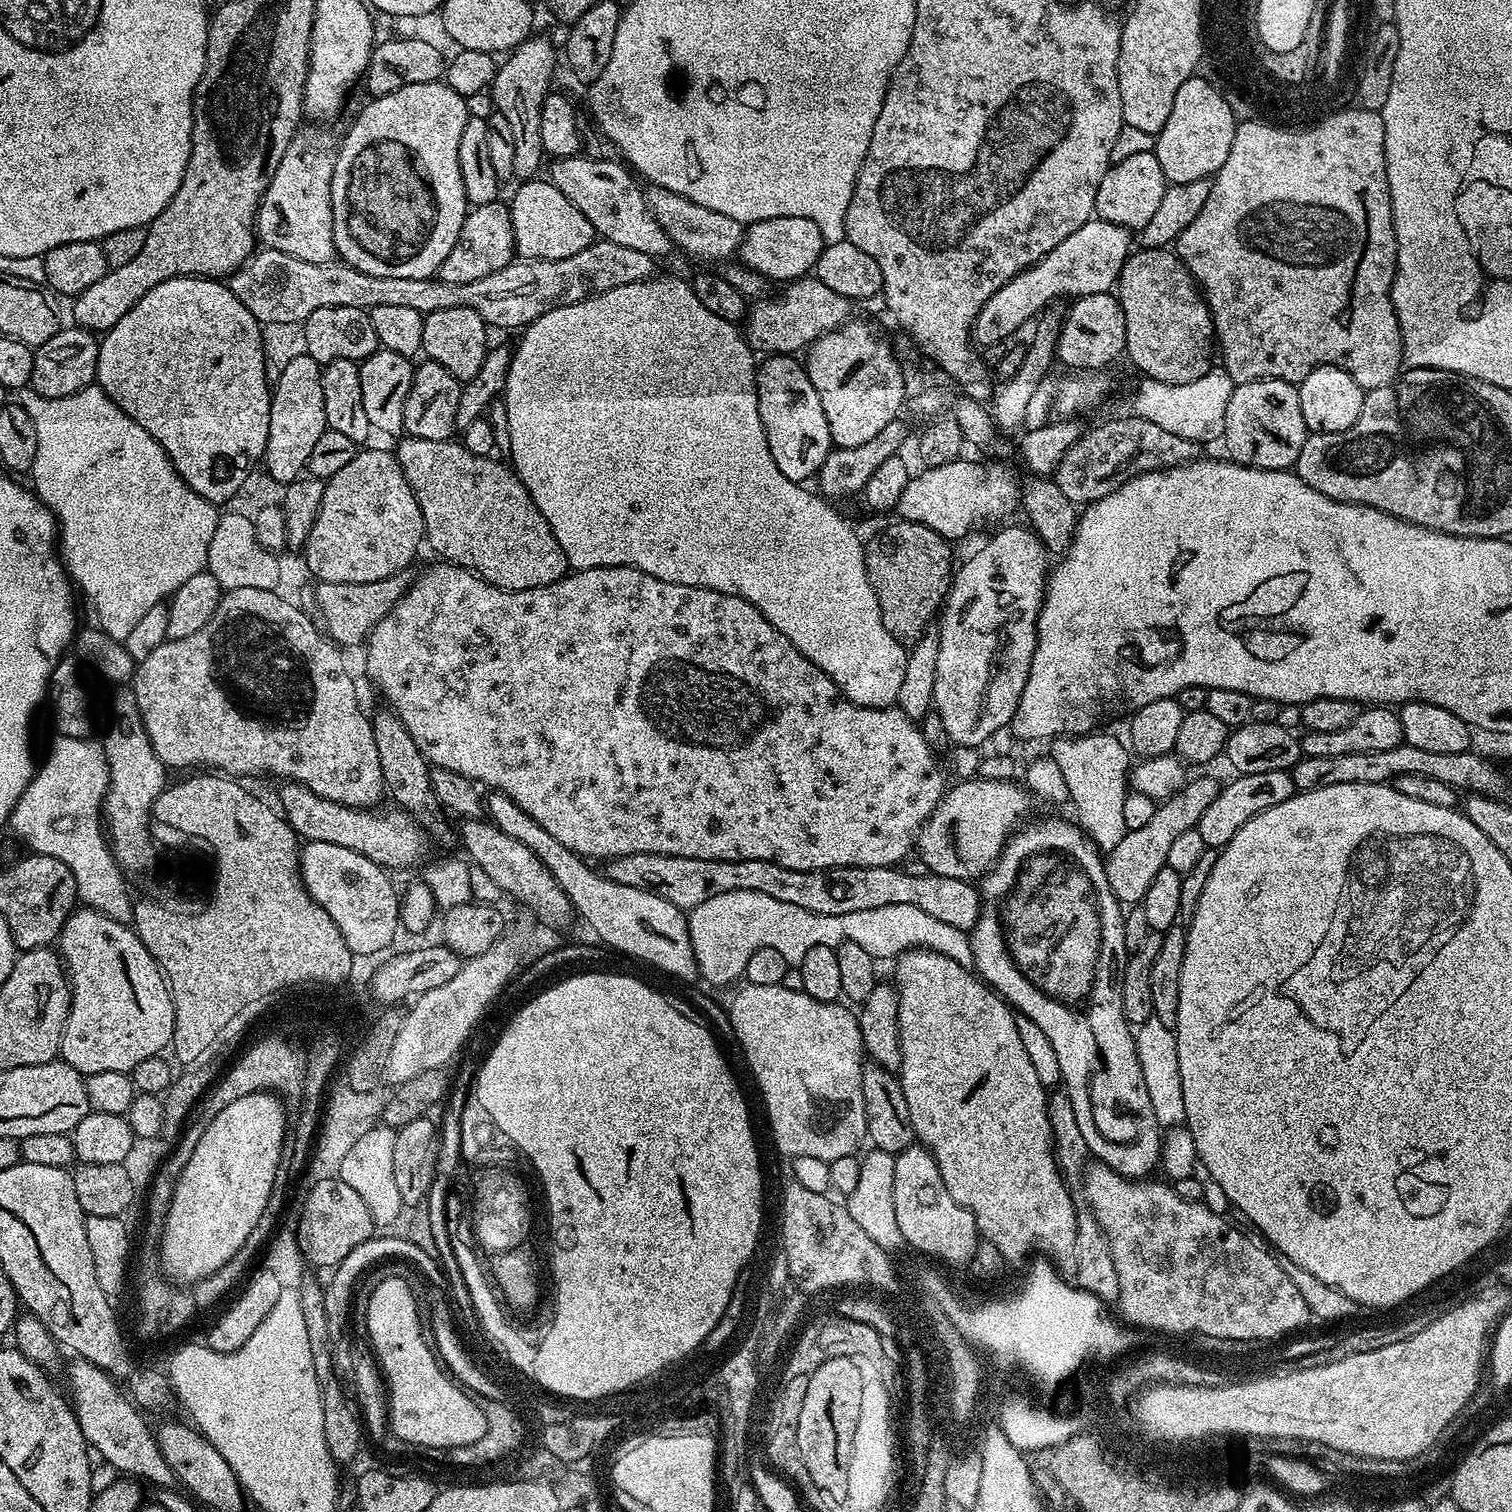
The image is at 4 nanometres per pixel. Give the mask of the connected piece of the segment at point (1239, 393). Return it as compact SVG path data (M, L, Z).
M1255 380L1236 384L1226 406L1226 426L1222 445L1227 459L1242 466L1262 470L1288 470L1302 454L1302 442L1310 435L1302 418L1299 387L1290 380Z

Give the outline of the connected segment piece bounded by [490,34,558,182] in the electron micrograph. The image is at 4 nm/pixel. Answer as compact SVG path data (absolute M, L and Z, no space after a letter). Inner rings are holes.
M533 34L523 40L517 48L507 53L508 60L499 65L496 76L492 79L492 100L497 109L503 111L516 129L514 142L514 177L517 181L533 179L540 168L540 163L546 160L542 146L542 102L547 98L552 80L552 71L556 68L558 48L544 36Z

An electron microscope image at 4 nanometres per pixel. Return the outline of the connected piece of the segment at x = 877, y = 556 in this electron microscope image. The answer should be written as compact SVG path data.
M897 519L896 524L888 524L881 532L876 532L872 537L867 537L864 544L864 561L866 574L870 578L870 586L878 598L878 606L882 614L882 626L894 634L899 644L911 646L922 638L924 632L929 631L928 624L937 619L942 605L947 597L948 588L952 585L954 563L952 564L953 545L945 540L930 526L922 526L918 522Z

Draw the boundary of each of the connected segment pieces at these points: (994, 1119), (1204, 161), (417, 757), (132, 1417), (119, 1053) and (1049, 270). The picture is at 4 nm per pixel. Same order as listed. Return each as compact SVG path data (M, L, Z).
M912 948L908 952L903 952L898 957L895 957L894 965L896 964L896 980L894 979L894 987L898 994L898 1030L900 1031L900 1049L902 1050L902 1062L900 1063L899 1078L902 1086L902 1094L906 1094L906 1107L910 1110L910 1122L912 1129L916 1135L916 1140L927 1148L930 1155L938 1162L938 1170L942 1174L942 1182L946 1182L946 1190L950 1190L950 1195L954 1197L954 1202L958 1202L958 1206L966 1206L966 1210L970 1210L970 1214L974 1214L974 1222L976 1223L976 1231L981 1237L990 1242L994 1242L998 1246L998 1254L1004 1256L1005 1261L1024 1260L1032 1251L1036 1251L1041 1257L1051 1261L1053 1267L1064 1278L1075 1277L1076 1267L1078 1266L1078 1250L1076 1249L1076 1213L1078 1205L1072 1201L1072 1196L1068 1193L1070 1187L1069 1181L1066 1179L1063 1172L1060 1171L1060 1165L1056 1162L1056 1149L1052 1142L1052 1127L1050 1126L1050 1118L1048 1117L1048 1097L1042 1082L1038 1082L1038 1073L1035 1072L1034 1066L1030 1063L1030 1054L1026 1054L1026 1046L1022 1046L1022 1034L1018 1034L1018 1026L1016 1025L1017 1013L1013 1011L1007 1000L999 996L998 993L992 991L979 975L971 967L954 962L954 958L950 958L941 952L932 952L929 948Z
M1195 74L1184 80L1182 86L1176 88L1174 106L1168 111L1166 126L1158 129L1160 137L1154 145L1162 174L1169 184L1215 177L1226 162L1226 154L1230 154L1237 123L1237 113L1232 112L1214 85Z
M391 710L372 712L370 719L374 730L374 747L378 749L378 763L382 766L382 778L387 795L397 809L403 810L420 825L421 829L436 844L444 848L457 847L458 832L447 820L445 808L440 805L434 794L434 786L430 782L430 765L425 760L422 750L414 746L414 738L410 738L410 730L402 726L400 717Z
M75 1357L74 1364L68 1368L70 1382L70 1402L79 1428L89 1445L114 1468L122 1471L123 1475L143 1478L159 1487L170 1488L175 1485L176 1479L173 1470L157 1445L155 1431L149 1428L144 1415L135 1403L119 1388L117 1381L113 1380L107 1372L94 1366L88 1359Z
M80 906L70 913L59 934L58 952L72 986L72 1005L60 1039L59 1059L65 1064L74 1066L85 1078L90 1074L102 1074L102 1070L131 1073L138 1062L161 1055L171 1045L174 1034L172 990L150 950L142 946L135 927L93 908Z
M1099 218L1087 220L1070 238L1058 242L1050 254L1046 254L1037 264L1019 272L1006 286L1002 286L982 306L972 326L972 335L977 345L1005 343L1024 323L1040 315L1053 303L1055 296L1079 298L1090 294L1112 292L1120 271L1133 251L1134 236L1131 231L1114 222Z

